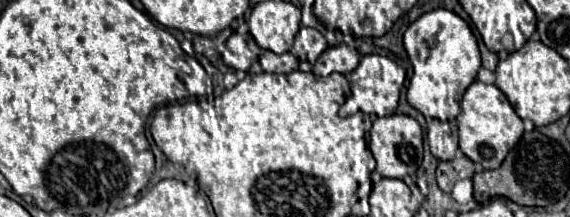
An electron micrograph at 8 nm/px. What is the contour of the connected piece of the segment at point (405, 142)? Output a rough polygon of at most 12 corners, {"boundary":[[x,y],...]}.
{"boundary":[[404,114],[372,122],[376,172],[406,178],[422,164],[422,128]]}

